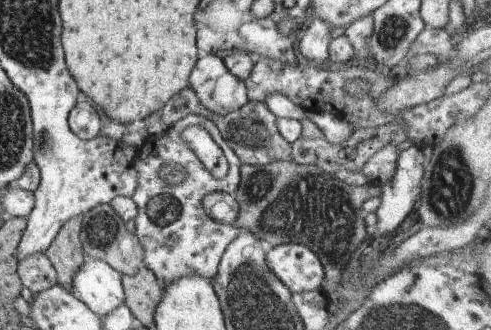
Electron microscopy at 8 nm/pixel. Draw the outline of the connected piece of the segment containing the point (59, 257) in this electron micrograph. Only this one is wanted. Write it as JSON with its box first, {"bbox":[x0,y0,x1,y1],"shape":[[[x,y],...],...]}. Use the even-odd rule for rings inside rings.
{"bbox":[44,216,85,293],"shape":[[[82,216],[68,220],[60,228],[60,232],[56,234],[50,247],[44,252],[56,270],[58,283],[60,282],[62,288],[71,293],[74,274],[84,264],[85,258],[80,239],[82,226]]]}

